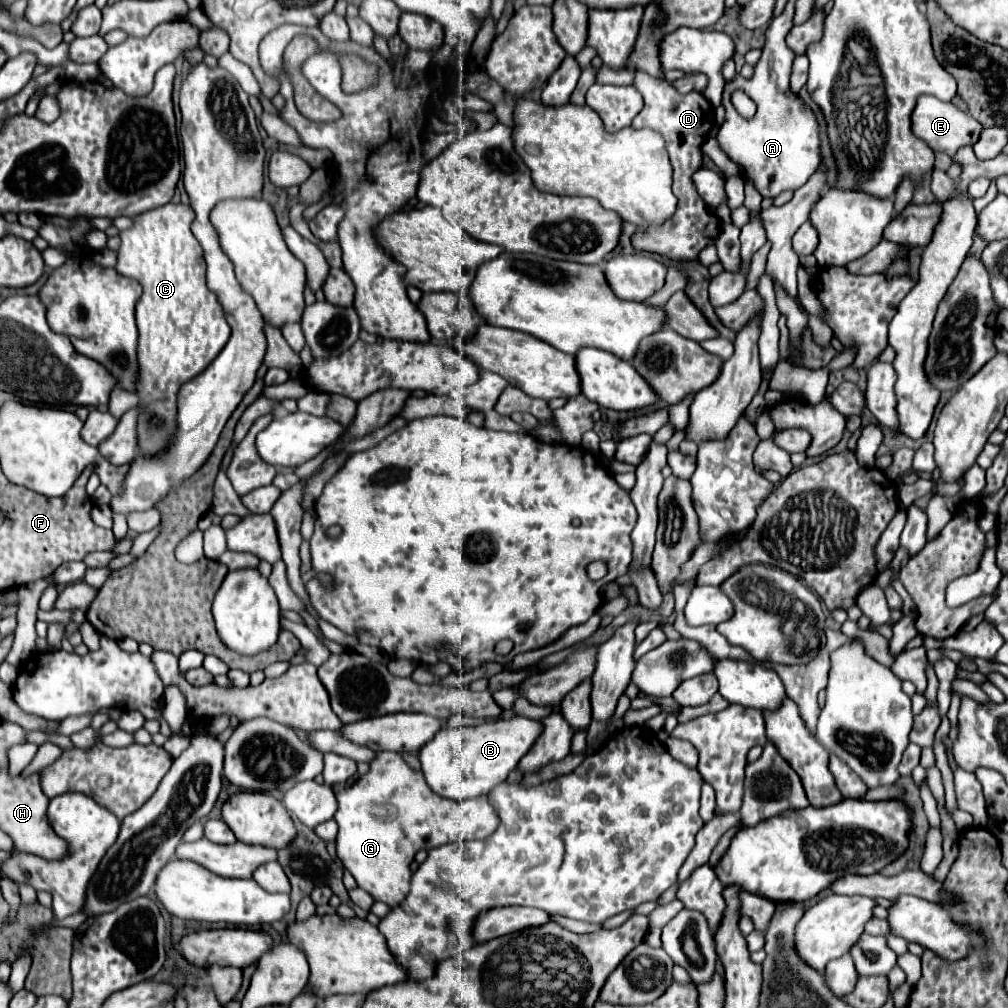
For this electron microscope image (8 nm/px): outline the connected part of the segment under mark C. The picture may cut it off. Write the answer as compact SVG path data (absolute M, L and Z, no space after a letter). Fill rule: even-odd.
M167 203L159 209L151 209L135 217L135 225L127 231L121 231L121 247L117 271L125 277L133 277L143 285L143 295L135 308L137 329L139 329L139 345L137 345L137 395L139 395L139 419L137 419L137 447L139 453L155 457L169 449L173 435L177 431L177 393L181 385L201 371L219 355L225 347L231 329L223 317L223 309L205 285L205 259L203 249L195 235L191 233L191 221L195 213L189 205Z

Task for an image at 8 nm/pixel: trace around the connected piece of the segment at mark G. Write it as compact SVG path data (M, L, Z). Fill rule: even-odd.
M379 751L371 763L371 771L339 791L337 801L337 855L355 877L357 885L375 901L383 901L389 907L397 907L409 893L409 865L419 849L429 851L453 841L485 839L499 825L497 811L493 823L495 807L489 803L487 795L463 803L439 797L429 789L423 773L409 769L403 757L393 751ZM387 805L395 809L395 817L391 817Z

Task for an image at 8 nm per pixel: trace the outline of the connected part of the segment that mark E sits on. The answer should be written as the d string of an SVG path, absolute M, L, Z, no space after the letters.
M933 95L919 97L911 121L913 121L913 133L919 139L923 139L933 151L947 153L949 157L953 157L961 147L973 147L981 135L981 129L983 129L973 117L969 117L969 113L959 111L953 103L939 101Z

